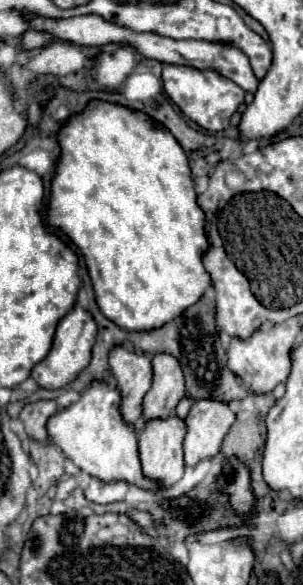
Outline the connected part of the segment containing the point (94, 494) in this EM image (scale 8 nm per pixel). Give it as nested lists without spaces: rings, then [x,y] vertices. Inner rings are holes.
[[[92,478],[90,484],[88,484],[88,488],[84,490],[84,496],[86,496],[90,502],[108,504],[108,502],[124,500],[128,488],[130,488],[130,486],[124,484],[124,482],[102,482],[102,480]]]

